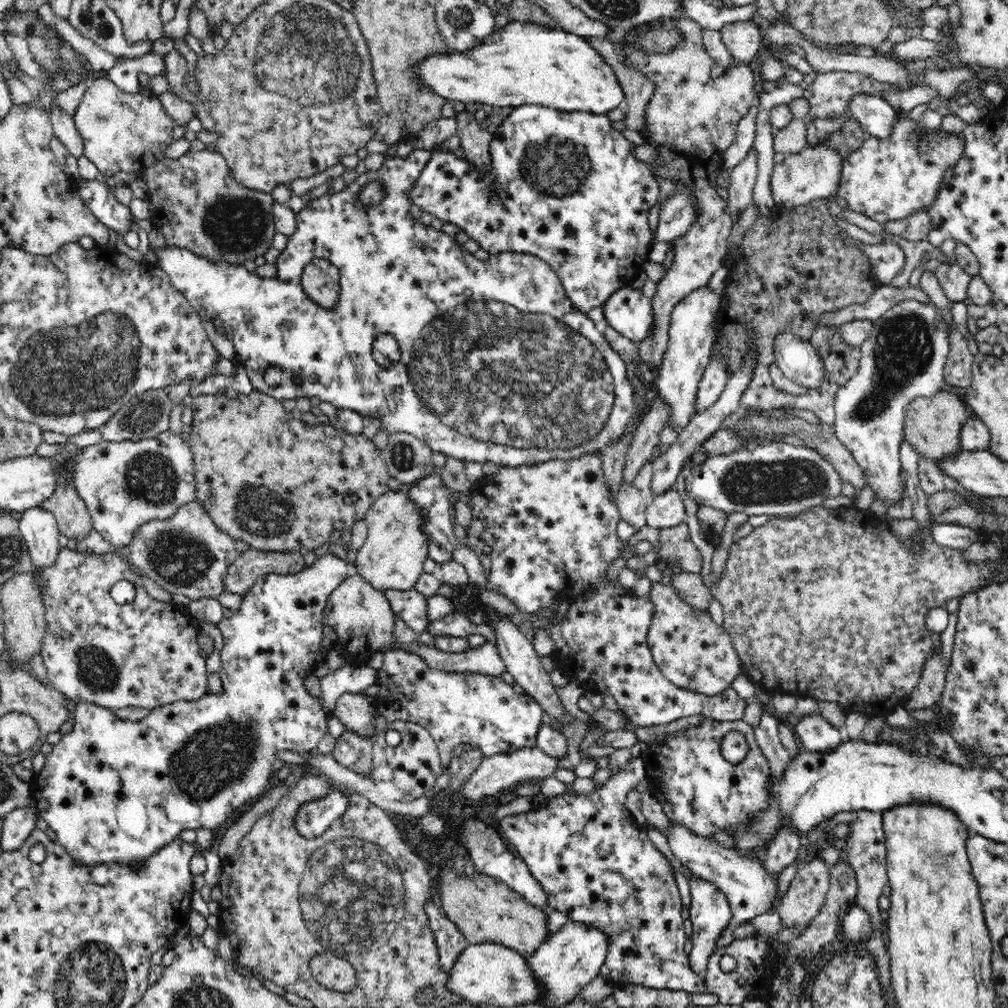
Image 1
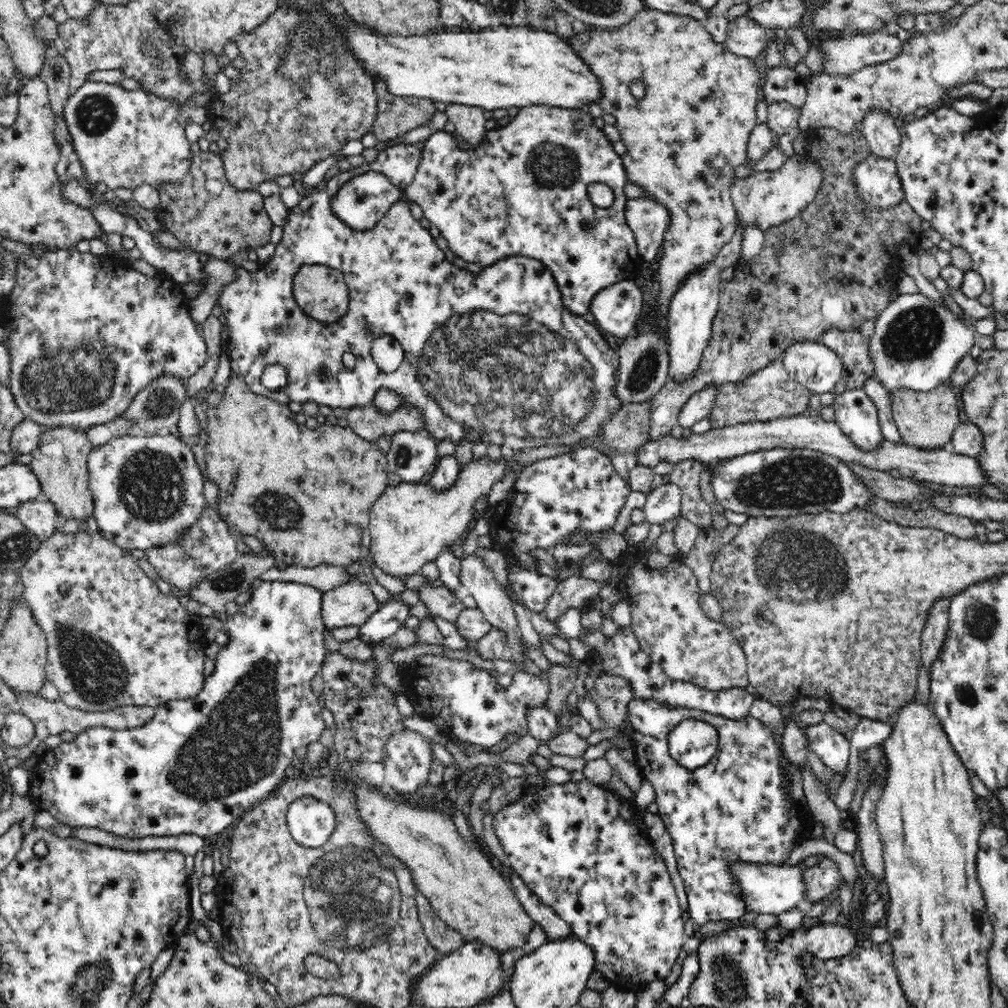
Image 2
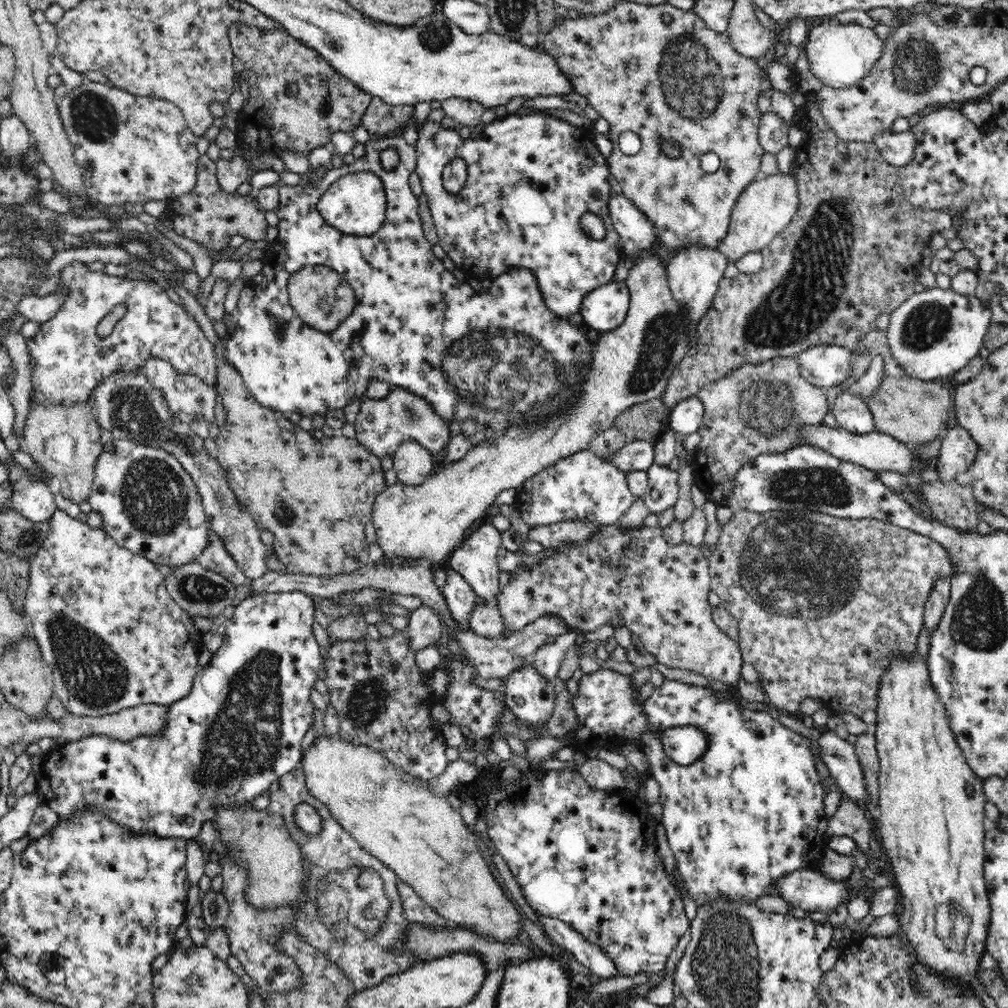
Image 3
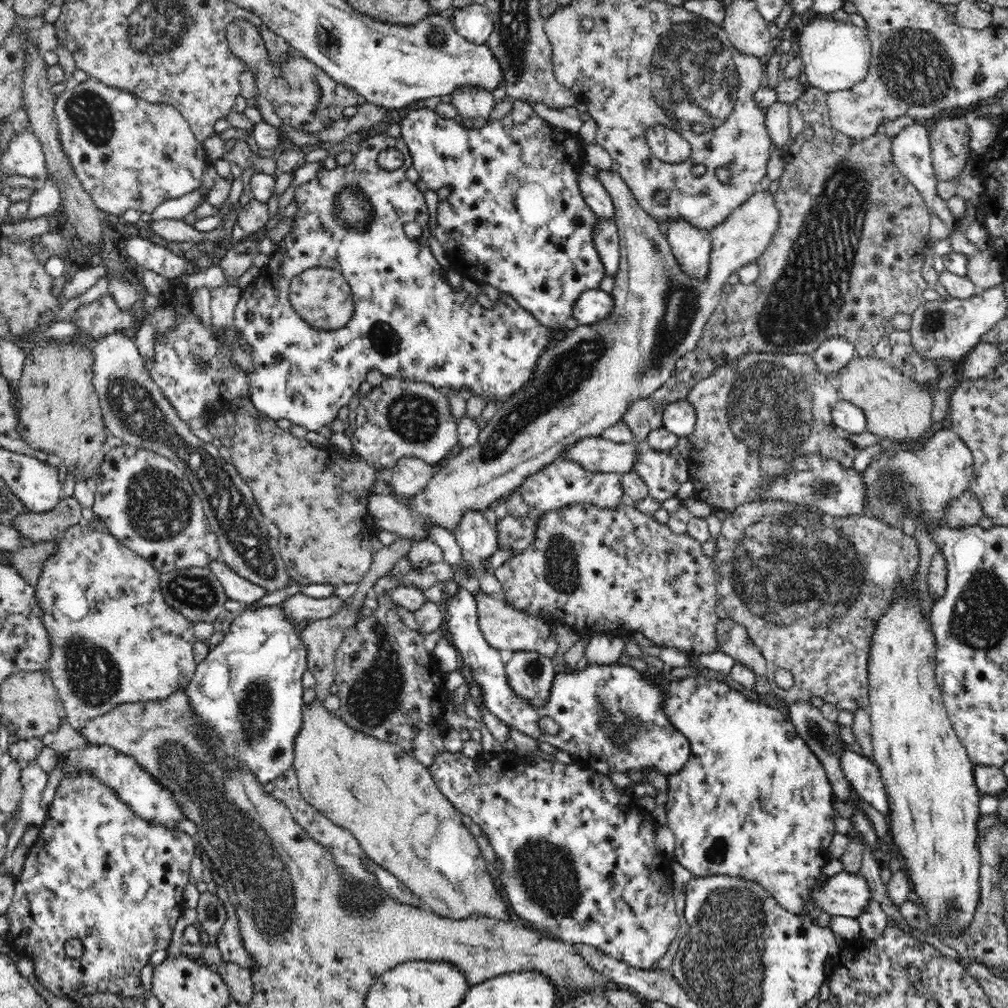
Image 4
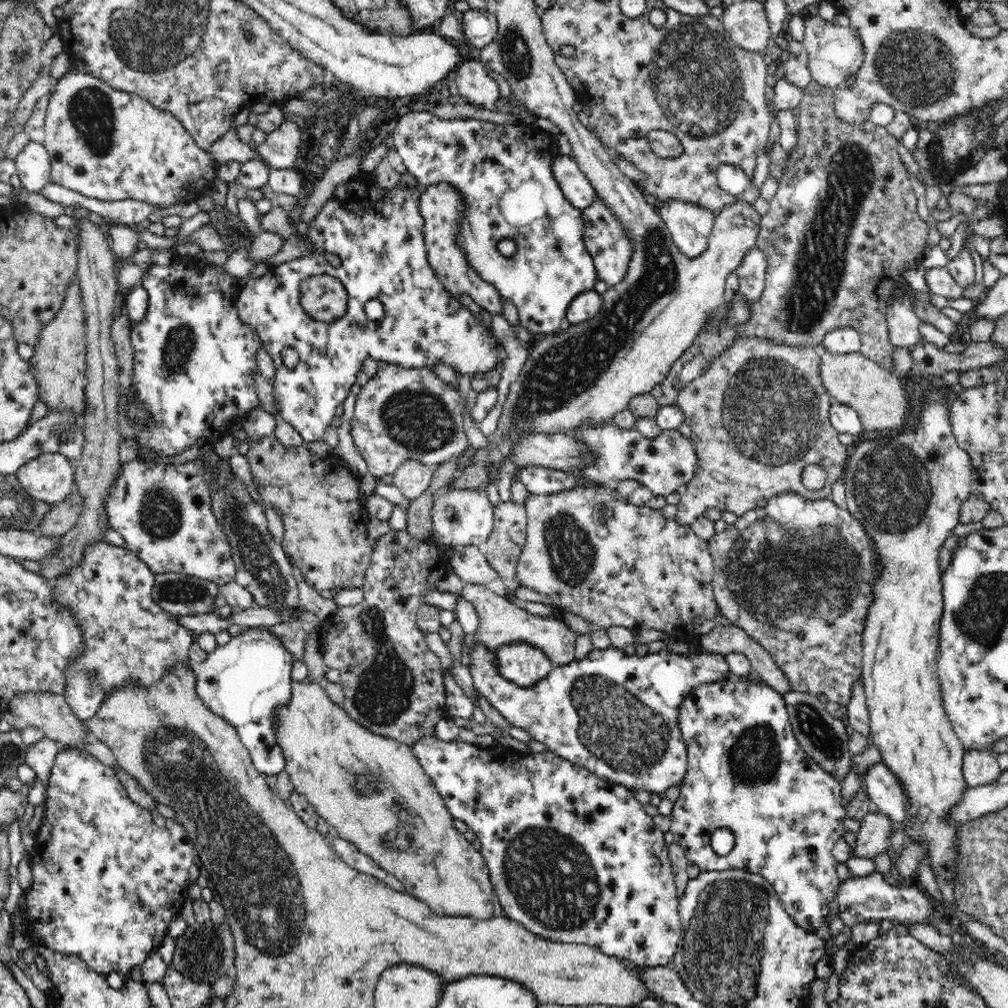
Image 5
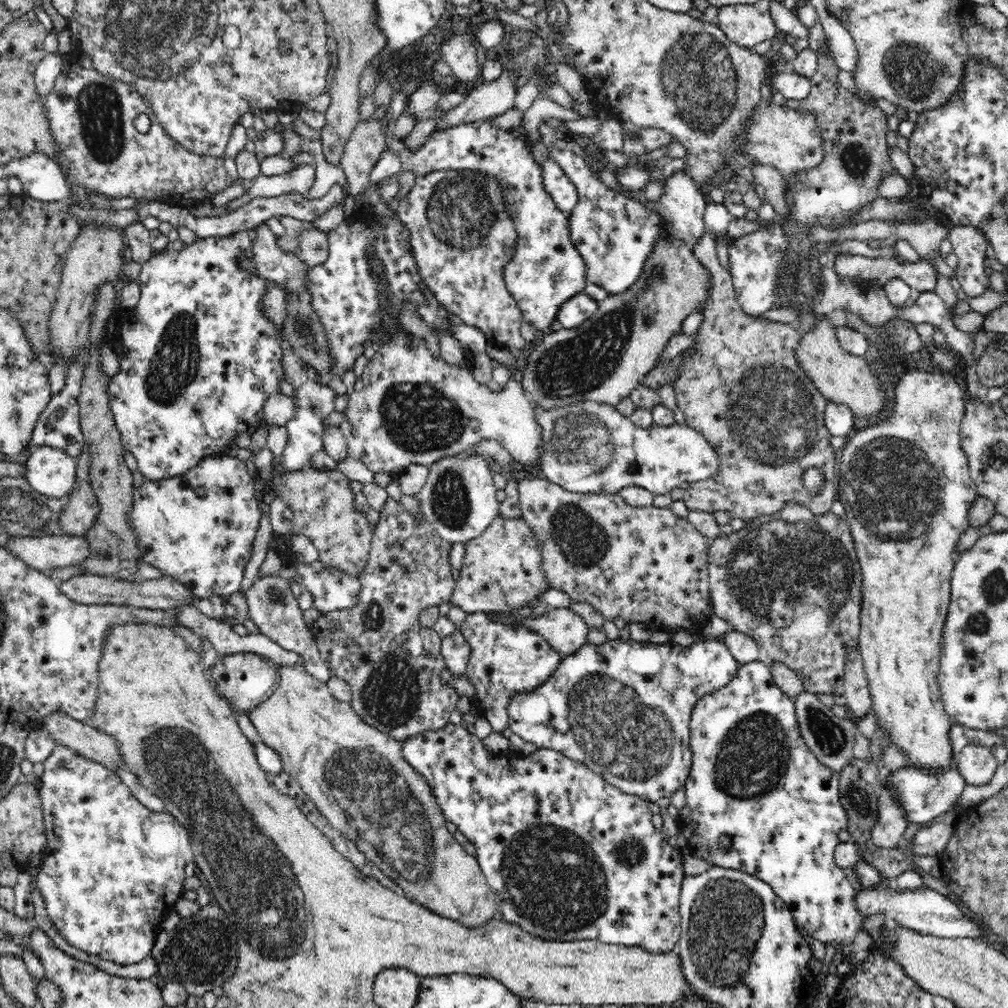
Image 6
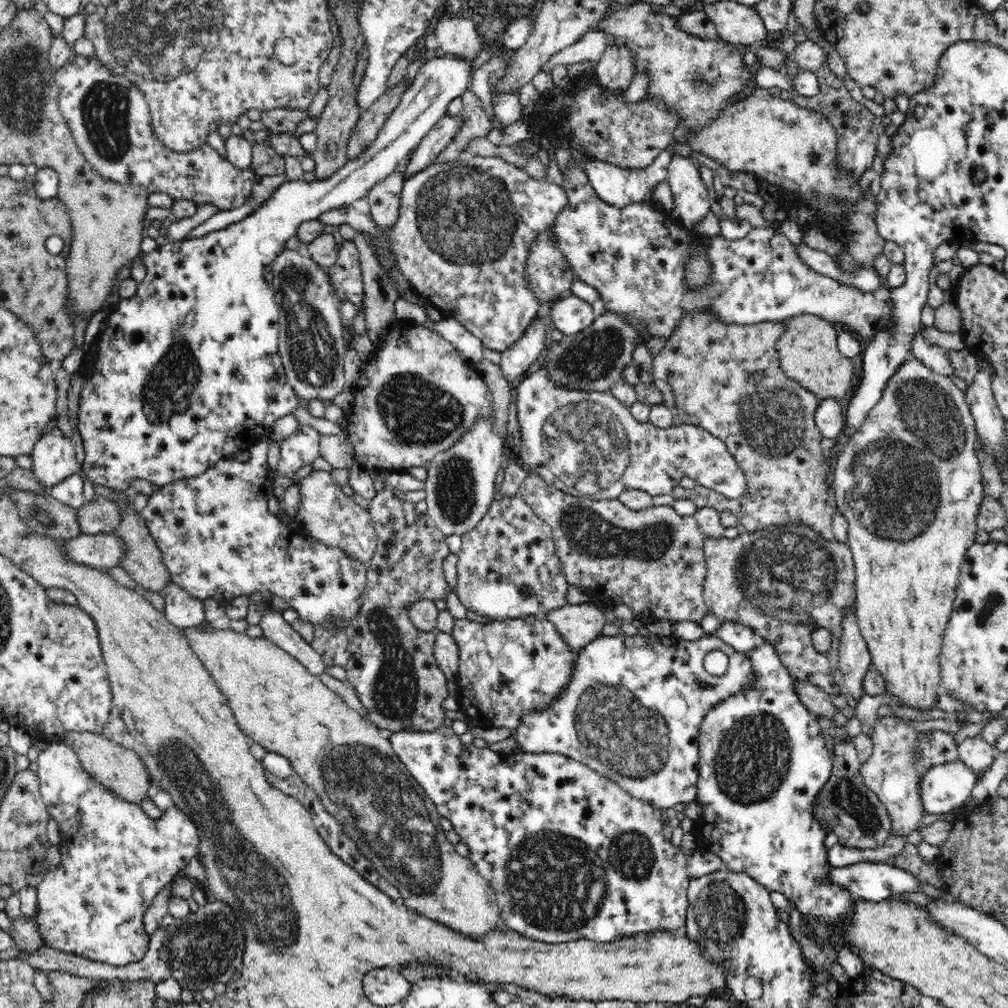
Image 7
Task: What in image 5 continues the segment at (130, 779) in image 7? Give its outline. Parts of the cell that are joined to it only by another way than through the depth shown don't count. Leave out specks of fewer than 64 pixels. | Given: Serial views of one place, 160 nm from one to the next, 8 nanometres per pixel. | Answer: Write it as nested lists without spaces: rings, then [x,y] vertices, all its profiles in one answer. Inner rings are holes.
[[[40,691],[39,693],[22,693],[13,699],[10,697],[8,710],[5,710],[3,716],[14,729],[20,732],[26,727],[40,729],[46,737],[57,741],[61,747],[84,748],[88,745],[86,723],[80,722],[80,719],[76,718],[76,713],[71,710],[62,694]]]

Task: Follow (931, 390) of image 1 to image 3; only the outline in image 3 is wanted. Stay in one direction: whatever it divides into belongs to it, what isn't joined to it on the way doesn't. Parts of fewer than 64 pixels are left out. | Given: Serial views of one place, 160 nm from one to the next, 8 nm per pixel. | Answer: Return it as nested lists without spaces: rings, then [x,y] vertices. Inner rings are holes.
[[[939,287],[914,293],[898,304],[890,315],[885,338],[889,354],[905,376],[922,381],[946,381],[978,354],[991,325],[990,307],[975,295],[961,296]],[[841,392],[830,410],[839,428],[852,435],[868,435],[877,432],[875,417],[864,400],[857,394]]]

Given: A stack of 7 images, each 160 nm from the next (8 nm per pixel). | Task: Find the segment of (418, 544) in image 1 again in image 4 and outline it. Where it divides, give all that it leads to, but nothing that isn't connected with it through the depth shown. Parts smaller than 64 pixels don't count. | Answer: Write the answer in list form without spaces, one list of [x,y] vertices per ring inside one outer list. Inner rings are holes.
[[[600,169],[597,179],[610,193],[616,208],[614,222],[618,228],[621,255],[611,291],[615,301],[614,310],[602,322],[579,326],[568,332],[561,341],[552,344],[552,348],[540,356],[531,379],[521,391],[499,406],[487,426],[482,428],[476,445],[462,449],[458,456],[430,477],[422,494],[414,494],[412,497],[405,494],[374,494],[368,502],[368,512],[371,523],[379,530],[395,532],[397,539],[414,539],[414,542],[429,537],[429,528],[434,525],[452,532],[462,522],[463,516],[468,514],[468,510],[486,510],[504,501],[522,486],[524,479],[555,463],[557,459],[562,459],[569,448],[576,446],[580,440],[601,437],[604,429],[619,423],[635,400],[649,397],[671,378],[675,364],[687,352],[696,348],[704,325],[720,302],[722,286],[727,283],[728,276],[742,265],[755,262],[767,250],[772,235],[780,226],[780,209],[776,205],[775,196],[762,190],[752,193],[744,204],[731,212],[724,223],[712,230],[710,274],[706,280],[697,282],[681,272],[663,224],[638,206],[628,186],[625,186],[624,179],[612,169]]]

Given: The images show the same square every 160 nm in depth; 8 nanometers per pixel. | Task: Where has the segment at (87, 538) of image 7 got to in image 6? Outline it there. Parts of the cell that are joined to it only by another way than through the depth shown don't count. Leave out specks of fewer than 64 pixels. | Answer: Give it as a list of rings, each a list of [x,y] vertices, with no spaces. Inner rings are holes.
[[[64,534],[44,535],[38,538],[33,536],[10,536],[6,550],[28,565],[40,572],[46,572],[56,568],[82,565],[90,556],[90,543],[86,543],[84,537]]]

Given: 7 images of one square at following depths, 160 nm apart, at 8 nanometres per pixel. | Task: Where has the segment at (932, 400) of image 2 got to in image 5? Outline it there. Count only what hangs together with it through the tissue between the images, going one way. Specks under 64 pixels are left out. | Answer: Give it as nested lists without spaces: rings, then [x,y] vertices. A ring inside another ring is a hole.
[[[823,347],[818,350],[827,391],[835,402],[850,405],[858,413],[864,429],[896,430],[906,424],[904,418],[910,412],[910,398],[896,375],[860,352],[843,355],[823,350]]]

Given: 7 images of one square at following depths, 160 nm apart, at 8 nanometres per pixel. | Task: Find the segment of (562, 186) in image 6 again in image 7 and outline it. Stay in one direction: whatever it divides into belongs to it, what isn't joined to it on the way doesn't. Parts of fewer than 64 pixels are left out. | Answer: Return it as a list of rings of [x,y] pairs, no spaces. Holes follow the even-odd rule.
[[[475,156],[470,158],[470,160],[460,160],[458,158],[455,161],[434,163],[420,172],[414,173],[408,180],[403,182],[398,220],[396,220],[396,224],[392,228],[385,230],[385,233],[390,243],[390,248],[392,248],[396,266],[402,276],[408,280],[408,284],[414,289],[419,298],[423,299],[426,305],[430,304],[439,308],[444,319],[453,318],[463,324],[476,338],[482,341],[486,348],[503,353],[516,340],[524,336],[527,326],[536,316],[538,308],[540,308],[540,303],[537,302],[536,298],[533,298],[533,294],[527,288],[524,288],[524,260],[525,253],[528,252],[529,242],[532,241],[536,233],[550,229],[550,226],[554,223],[555,216],[566,206],[567,192],[556,183],[550,183],[546,177],[542,179],[533,179],[529,176],[520,177],[514,164],[508,163],[500,157]]]

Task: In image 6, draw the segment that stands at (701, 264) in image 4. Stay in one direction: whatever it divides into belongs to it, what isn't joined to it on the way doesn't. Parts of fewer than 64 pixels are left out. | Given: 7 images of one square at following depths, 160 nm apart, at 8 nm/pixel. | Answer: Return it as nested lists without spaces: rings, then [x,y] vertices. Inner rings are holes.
[[[680,171],[674,172],[670,177],[664,180],[665,188],[663,195],[655,203],[645,202],[646,207],[652,209],[663,219],[663,224],[668,235],[676,238],[685,246],[698,246],[700,238],[707,231],[704,223],[704,215],[707,207],[707,197],[696,186],[694,179],[688,178],[688,175],[681,174]]]

